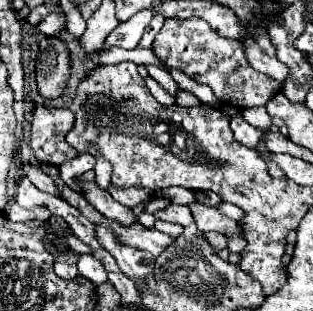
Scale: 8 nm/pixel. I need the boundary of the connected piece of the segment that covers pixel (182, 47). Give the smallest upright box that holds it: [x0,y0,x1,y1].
[153,18,281,108]

